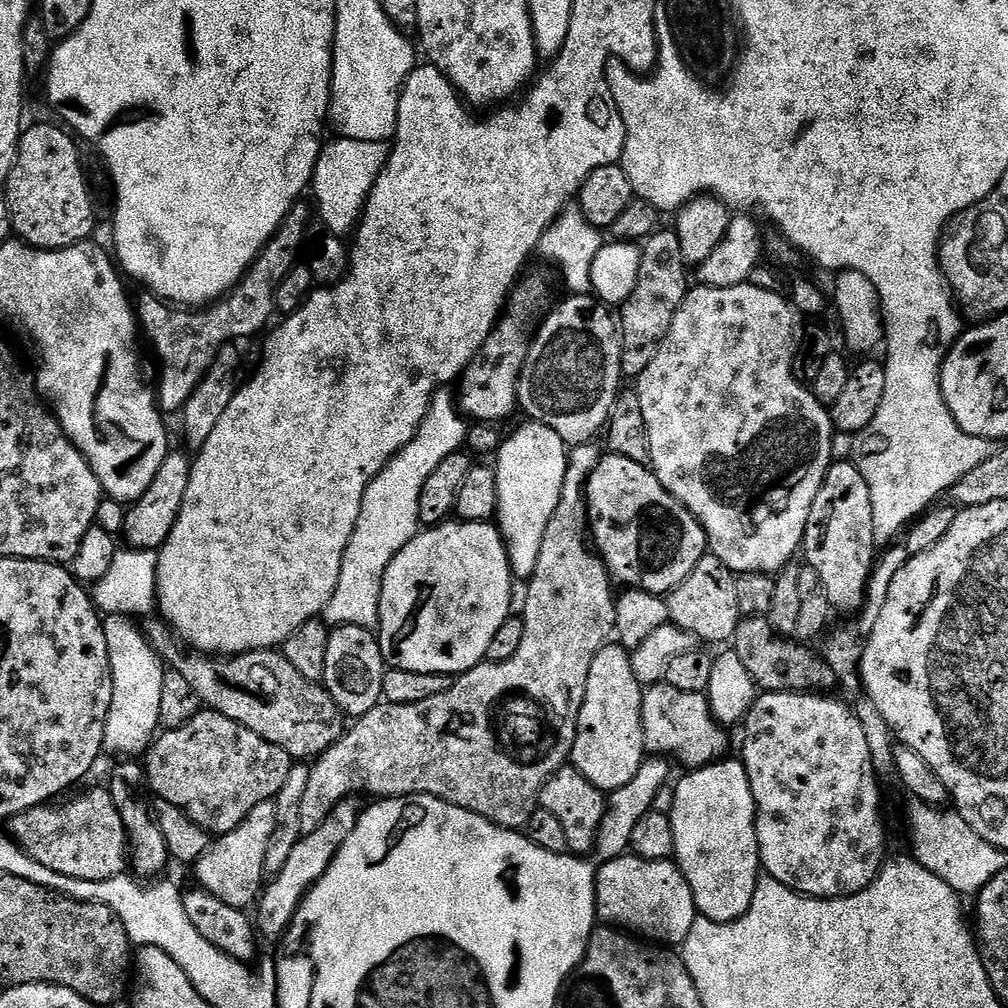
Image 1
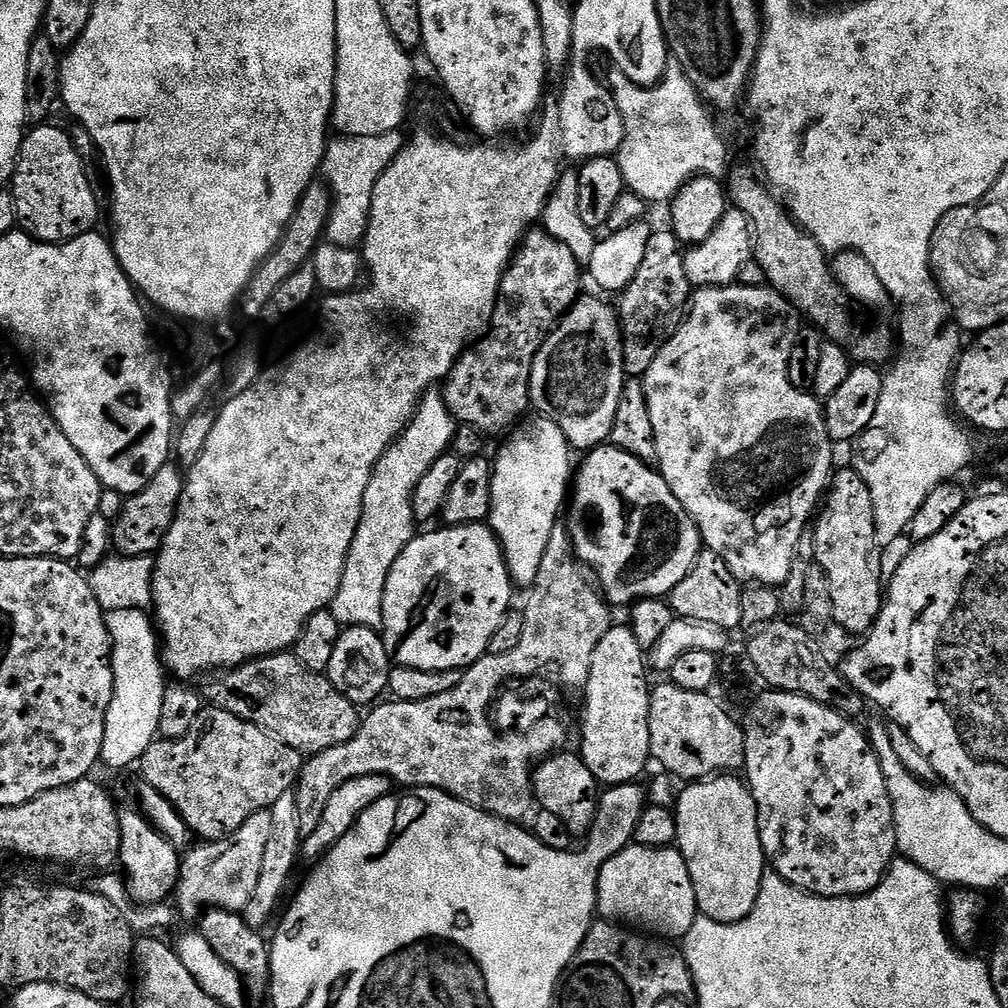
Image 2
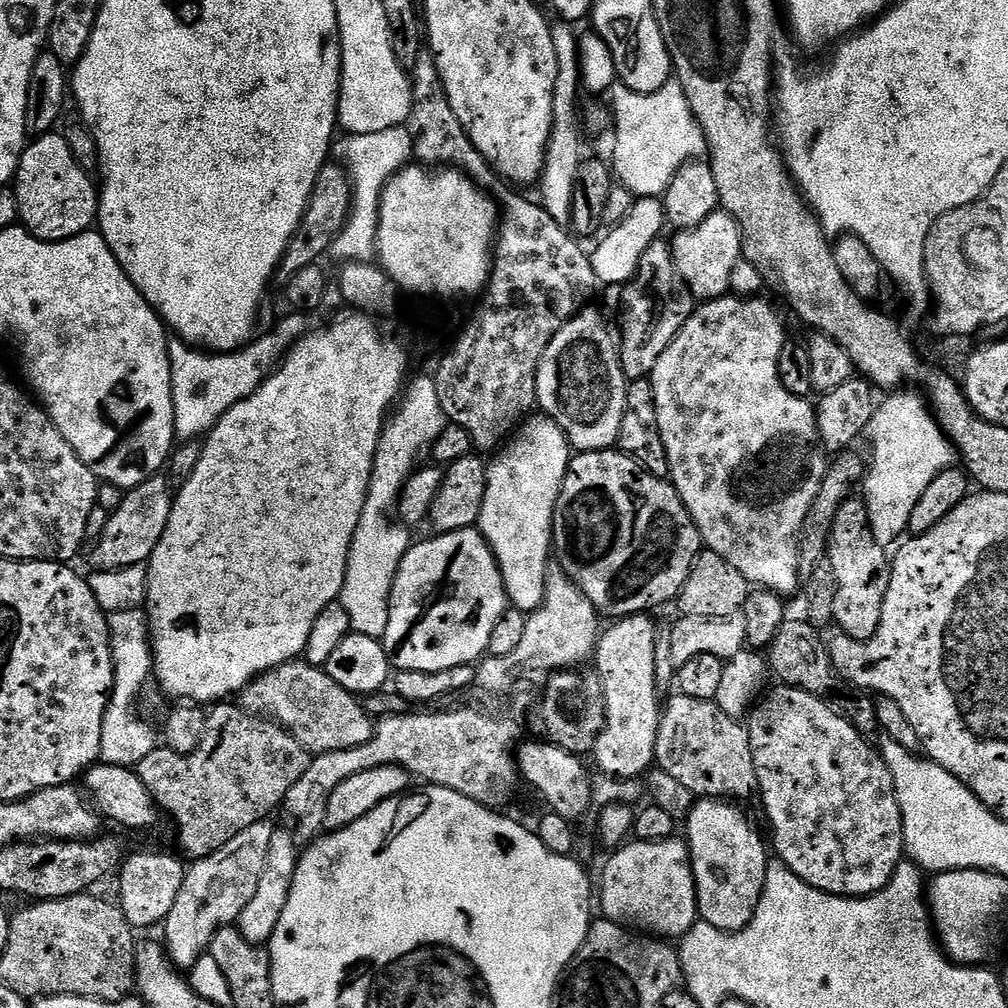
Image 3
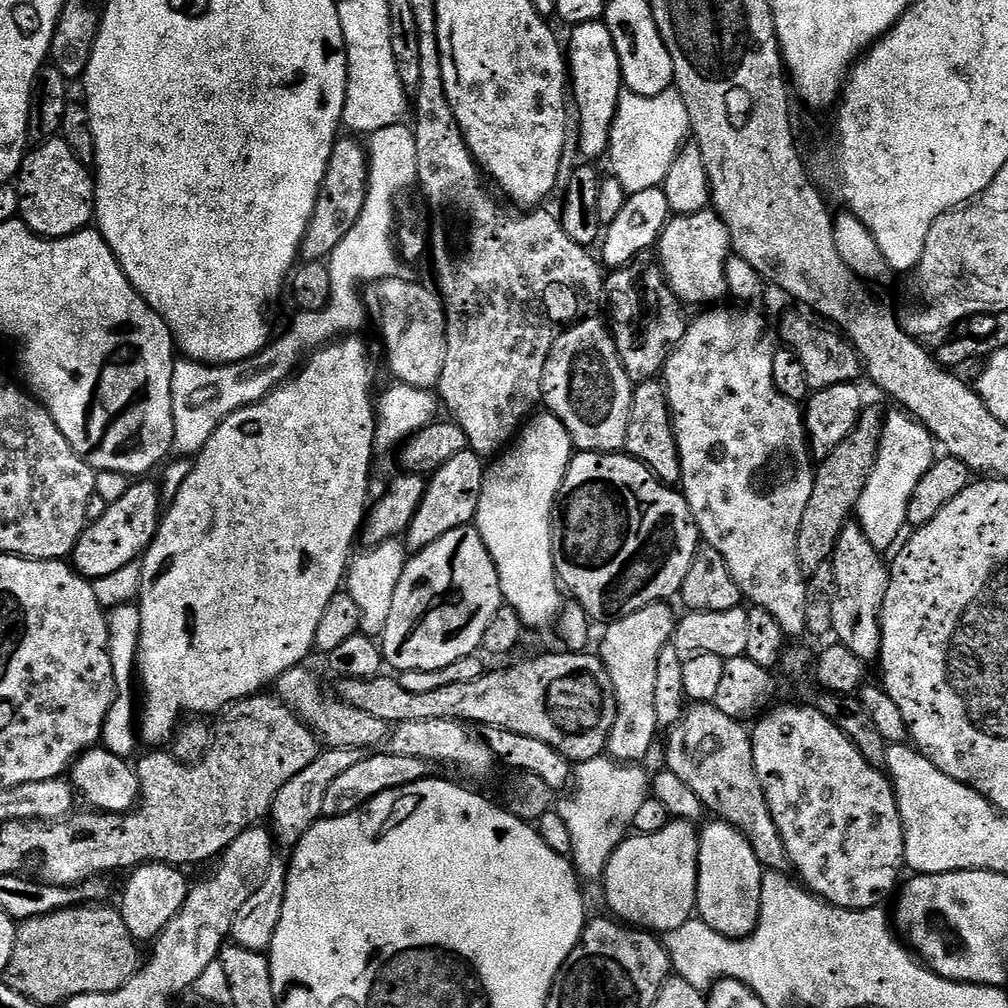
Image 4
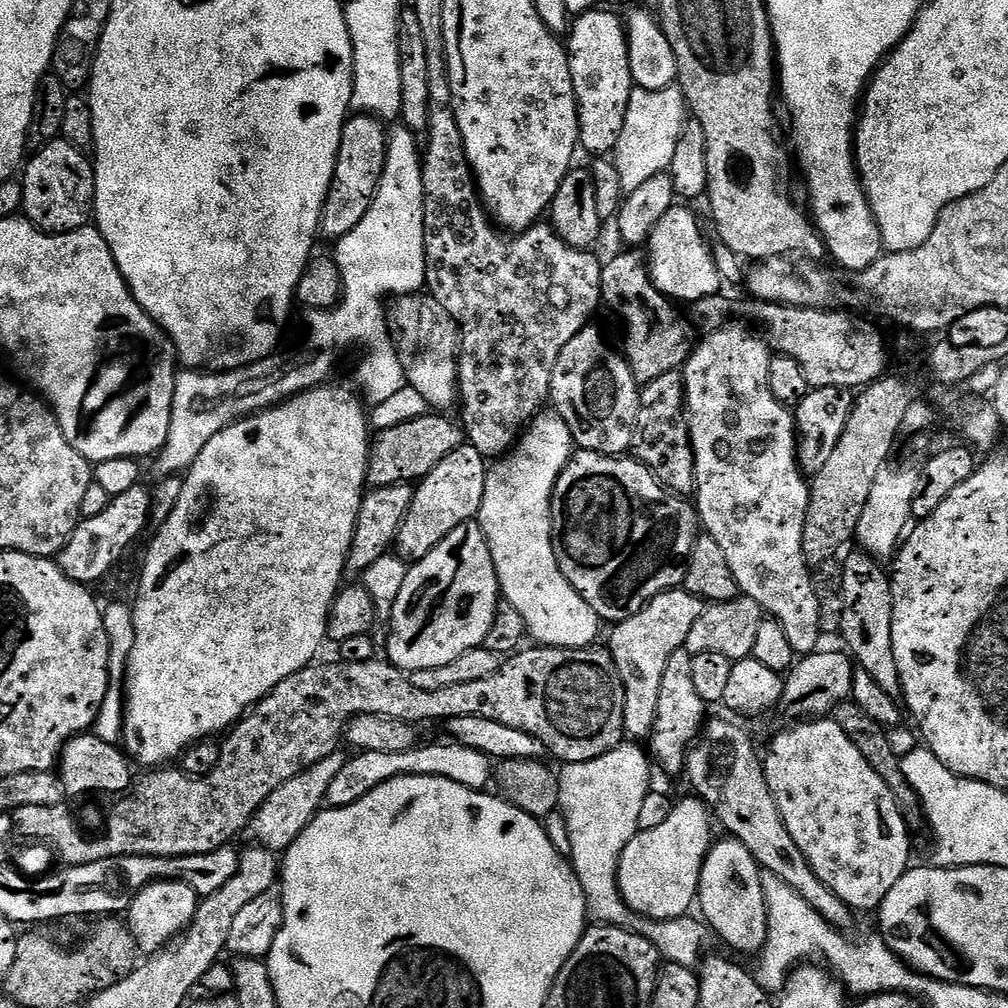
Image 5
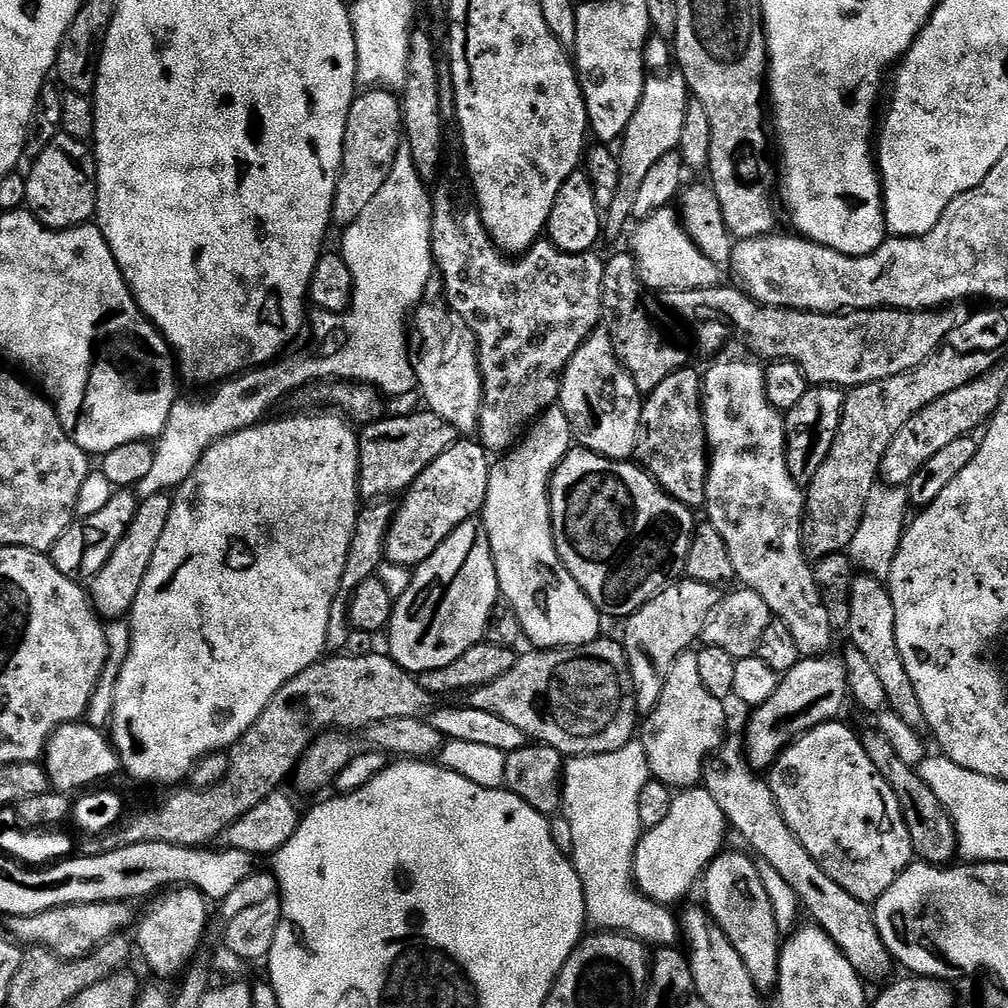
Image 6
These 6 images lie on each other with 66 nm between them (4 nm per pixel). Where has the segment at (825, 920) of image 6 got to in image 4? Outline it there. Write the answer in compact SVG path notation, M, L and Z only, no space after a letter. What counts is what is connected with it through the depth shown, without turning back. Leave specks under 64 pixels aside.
M693 703L667 736L669 770L713 812L713 817L727 821L748 839L765 869L785 871L790 864L788 851L766 802L762 782L758 782L749 729L722 714L715 703Z

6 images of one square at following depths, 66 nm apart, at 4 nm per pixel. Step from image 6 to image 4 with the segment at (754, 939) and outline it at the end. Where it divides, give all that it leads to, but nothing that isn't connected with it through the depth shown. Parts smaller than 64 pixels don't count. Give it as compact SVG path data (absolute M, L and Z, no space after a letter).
M719 818L699 829L698 886L696 912L718 934L741 940L758 926L762 906L762 878L765 867L754 854L750 842L734 826Z

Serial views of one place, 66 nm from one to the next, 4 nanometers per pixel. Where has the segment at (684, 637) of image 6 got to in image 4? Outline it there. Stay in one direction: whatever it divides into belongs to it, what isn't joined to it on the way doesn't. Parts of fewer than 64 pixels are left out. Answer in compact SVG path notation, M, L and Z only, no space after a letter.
M667 603L651 604L629 616L613 619L604 632L604 641L600 644L598 655L604 661L610 680L614 682L616 691L616 717L614 730L610 730L610 738L606 749L607 755L621 762L640 762L652 748L656 740L656 732L660 728L658 713L654 711L654 686L658 683L658 658L667 644L672 643L672 635L676 632L677 613L668 609Z

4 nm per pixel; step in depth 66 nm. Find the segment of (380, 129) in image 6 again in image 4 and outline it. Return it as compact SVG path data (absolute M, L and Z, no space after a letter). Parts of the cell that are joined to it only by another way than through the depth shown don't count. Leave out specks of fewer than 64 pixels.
M344 134L339 137L330 154L330 162L326 170L326 178L320 187L318 202L314 206L314 214L310 218L310 226L306 226L306 234L302 238L299 259L305 264L327 261L332 255L334 246L350 234L354 222L362 214L362 206L366 206L368 193L368 149L359 139Z

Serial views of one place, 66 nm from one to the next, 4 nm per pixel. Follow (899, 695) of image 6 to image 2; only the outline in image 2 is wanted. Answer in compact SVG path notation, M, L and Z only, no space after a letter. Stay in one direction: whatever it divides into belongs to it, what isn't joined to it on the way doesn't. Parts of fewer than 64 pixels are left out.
M845 466L833 475L822 500L822 508L825 512L819 513L815 521L816 532L811 533L812 545L816 548L816 564L819 571L828 577L828 589L830 590L830 602L832 603L832 619L835 627L845 628L853 632L856 638L863 637L872 631L880 610L884 607L886 599L886 578L882 574L882 558L880 557L882 546L876 537L876 523L874 522L874 498L870 498L870 486L862 482L862 478L856 473L856 469Z

